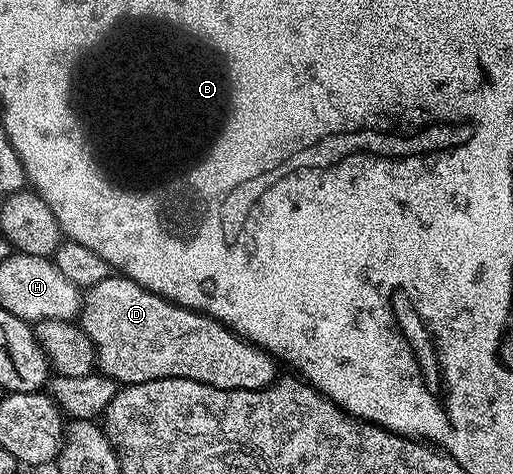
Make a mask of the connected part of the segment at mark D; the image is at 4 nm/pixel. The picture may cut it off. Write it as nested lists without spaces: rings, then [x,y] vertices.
[[[112,275],[92,285],[81,297],[78,324],[95,345],[97,369],[120,386],[149,383],[157,379],[193,379],[222,389],[263,389],[277,380],[277,362],[264,349],[234,333],[213,317],[181,307],[122,275]]]

